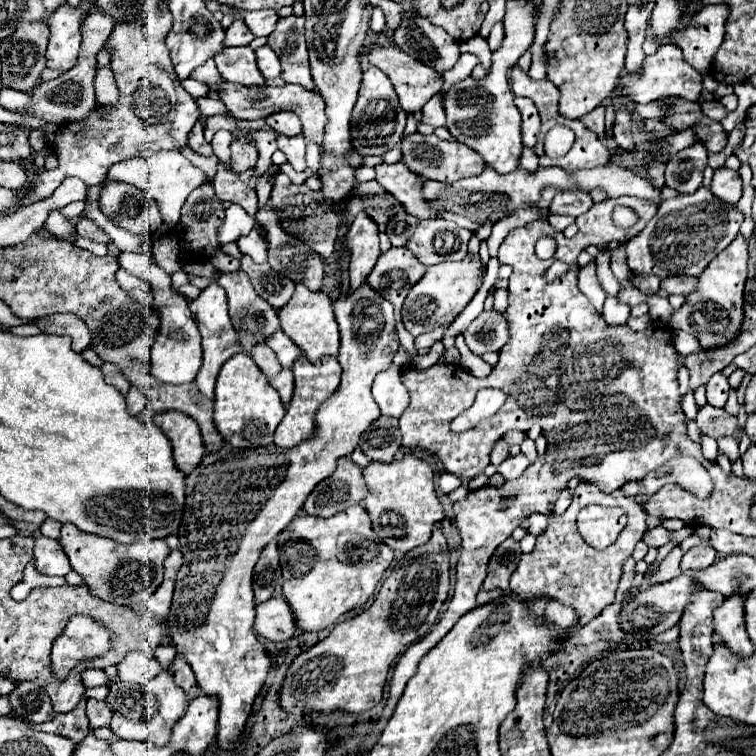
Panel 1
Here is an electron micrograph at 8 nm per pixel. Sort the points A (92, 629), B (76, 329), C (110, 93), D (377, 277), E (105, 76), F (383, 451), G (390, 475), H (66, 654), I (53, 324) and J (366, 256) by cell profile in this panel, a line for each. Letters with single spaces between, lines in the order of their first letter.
A H
B I
C E
D
F
G
J

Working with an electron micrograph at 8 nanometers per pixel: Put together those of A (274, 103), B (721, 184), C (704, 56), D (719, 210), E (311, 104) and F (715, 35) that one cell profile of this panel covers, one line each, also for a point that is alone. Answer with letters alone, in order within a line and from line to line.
A E
B
C F
D

